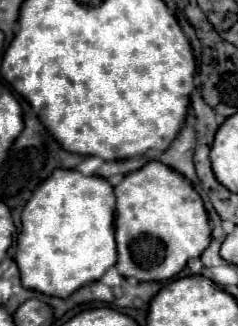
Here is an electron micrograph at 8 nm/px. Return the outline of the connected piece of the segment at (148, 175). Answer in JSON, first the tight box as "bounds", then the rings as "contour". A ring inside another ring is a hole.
{"bounds":[114,161,210,281],"contour":[[[150,161],[142,169],[124,175],[114,187],[116,193],[116,269],[124,277],[136,277],[138,281],[164,281],[180,273],[188,259],[200,257],[210,241],[210,225],[202,197],[192,189],[188,179],[160,161]]]}

